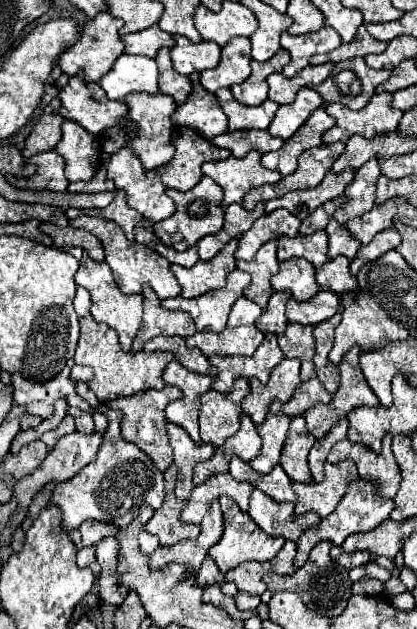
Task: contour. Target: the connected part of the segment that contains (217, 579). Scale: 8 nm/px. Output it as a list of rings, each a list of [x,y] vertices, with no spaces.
[[[206,557],[204,567],[200,569],[196,581],[198,581],[198,585],[208,585],[208,581],[212,581],[214,585],[220,585],[220,583],[224,583],[224,573],[216,567],[212,557]]]

